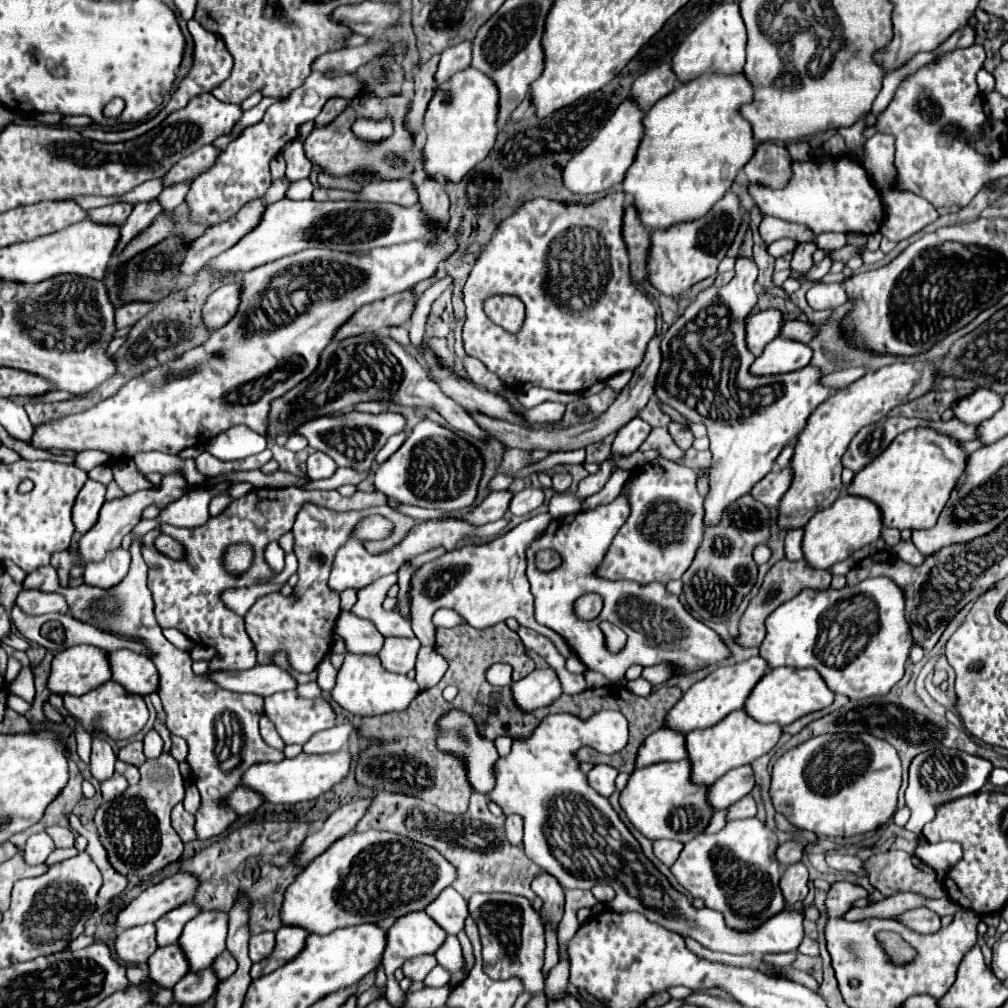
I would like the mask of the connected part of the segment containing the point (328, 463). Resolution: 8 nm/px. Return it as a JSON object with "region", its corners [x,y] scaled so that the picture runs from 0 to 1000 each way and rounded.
{"region":[[[312,447],[308,453],[306,453],[306,473],[308,475],[323,475],[323,473],[329,473],[331,467],[335,465],[335,461],[331,461],[331,455],[323,453],[323,449],[319,447]]]}

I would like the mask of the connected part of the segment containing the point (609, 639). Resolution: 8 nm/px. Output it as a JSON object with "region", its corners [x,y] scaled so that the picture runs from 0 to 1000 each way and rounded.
{"region":[[[597,618],[597,626],[599,626],[599,630],[601,630],[601,642],[605,642],[607,646],[609,646],[609,644],[615,646],[615,644],[619,642],[621,630],[619,630],[619,626],[617,626],[615,622],[605,620],[605,618]]]}

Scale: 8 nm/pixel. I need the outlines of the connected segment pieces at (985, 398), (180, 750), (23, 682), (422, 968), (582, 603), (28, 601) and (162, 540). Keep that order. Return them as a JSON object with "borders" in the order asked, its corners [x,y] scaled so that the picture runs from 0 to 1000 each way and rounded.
{"borders":[[[[968,386],[960,394],[946,400],[946,410],[952,418],[970,422],[970,420],[982,416],[994,404],[994,398],[996,398],[996,394],[982,386]]],[[[171,729],[171,751],[173,751],[177,757],[181,757],[181,755],[185,755],[185,749],[187,749],[187,739],[185,739],[185,735],[183,735],[181,731]]],[[[8,646],[10,650],[14,650],[16,654],[20,654],[22,658],[22,664],[18,668],[18,672],[10,678],[10,688],[26,693],[28,697],[34,693],[34,672],[32,672],[32,666],[30,666],[30,658],[28,658],[28,652],[20,646]]],[[[419,947],[419,949],[411,949],[411,951],[403,953],[399,957],[399,963],[401,963],[401,969],[405,969],[407,973],[419,973],[431,959],[433,959],[433,949]]],[[[589,588],[577,590],[569,604],[573,614],[589,614],[589,612],[593,612],[595,606],[597,606],[597,594],[595,594],[595,590],[589,590]]],[[[22,584],[16,592],[16,600],[28,610],[44,608],[67,608],[65,594],[60,588],[42,588],[40,584]]],[[[159,531],[155,535],[155,545],[165,551],[165,553],[171,553],[171,555],[181,555],[183,553],[183,543],[181,539],[177,539],[175,535],[167,533],[167,531]]]]}

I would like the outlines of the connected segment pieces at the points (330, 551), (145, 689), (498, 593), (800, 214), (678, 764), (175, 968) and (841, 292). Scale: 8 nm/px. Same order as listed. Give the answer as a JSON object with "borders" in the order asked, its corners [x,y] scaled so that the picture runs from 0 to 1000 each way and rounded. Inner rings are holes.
{"borders":[[[[304,499],[292,519],[292,549],[296,556],[296,580],[290,588],[290,592],[282,592],[280,588],[266,588],[258,592],[248,606],[244,608],[243,624],[248,634],[252,636],[252,642],[256,646],[256,658],[266,660],[268,652],[274,646],[284,646],[288,660],[298,666],[298,668],[310,668],[313,660],[319,656],[319,652],[327,646],[329,642],[329,630],[331,630],[331,620],[337,610],[337,592],[323,582],[333,547],[337,541],[347,533],[349,523],[363,511],[377,509],[385,513],[393,525],[387,535],[383,537],[362,537],[361,542],[370,551],[379,549],[383,545],[389,545],[403,529],[413,521],[411,515],[395,509],[387,501],[383,503],[367,503],[359,507],[347,507],[347,509],[335,509],[323,503],[315,503],[310,499]]],[[[129,644],[107,646],[111,674],[125,682],[129,688],[149,689],[157,684],[157,666],[151,654],[137,650]]],[[[546,509],[532,511],[524,517],[518,517],[512,525],[500,529],[498,533],[480,539],[480,541],[460,541],[456,545],[444,547],[442,551],[421,559],[409,574],[409,624],[419,640],[429,642],[429,610],[433,604],[450,604],[456,608],[468,622],[482,624],[492,618],[498,618],[510,612],[518,622],[530,624],[548,634],[554,646],[560,652],[565,652],[567,646],[560,640],[560,634],[534,620],[530,614],[530,593],[522,574],[522,543],[544,523],[548,517]]],[[[827,156],[821,162],[788,162],[788,174],[776,189],[744,184],[744,193],[758,213],[766,213],[778,219],[802,223],[810,233],[819,229],[833,231],[857,231],[865,233],[873,227],[877,215],[877,203],[867,180],[849,160],[841,156]]],[[[677,753],[677,755],[661,755],[661,757],[649,757],[637,763],[631,763],[625,769],[625,775],[621,779],[621,783],[615,789],[615,799],[619,801],[623,813],[631,818],[631,822],[641,828],[645,834],[651,832],[671,832],[675,836],[683,836],[685,832],[688,832],[692,826],[698,824],[698,820],[704,816],[708,803],[704,803],[704,795],[698,799],[698,787],[702,781],[698,779],[688,779],[688,775],[685,775],[685,755]],[[669,805],[675,805],[673,813],[683,813],[687,814],[687,807],[690,807],[692,811],[692,818],[681,816],[681,814],[673,814],[671,824],[667,822],[667,809]],[[698,809],[700,809],[700,816],[698,816]]],[[[177,936],[157,939],[153,947],[147,951],[147,961],[149,969],[153,969],[155,977],[163,981],[171,981],[187,963],[188,955]]],[[[808,281],[800,291],[800,299],[806,307],[829,307],[841,299],[841,293],[833,281]]]]}

